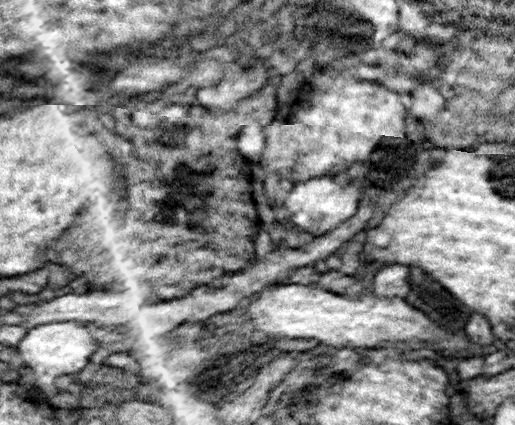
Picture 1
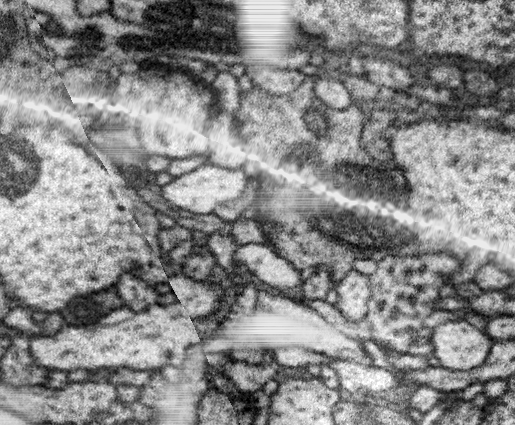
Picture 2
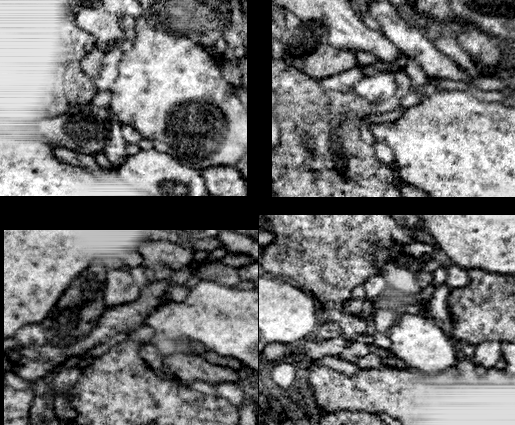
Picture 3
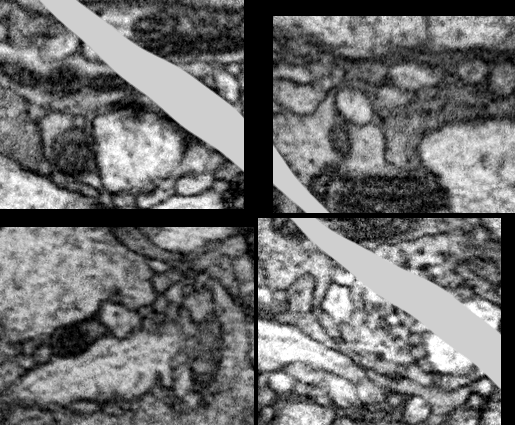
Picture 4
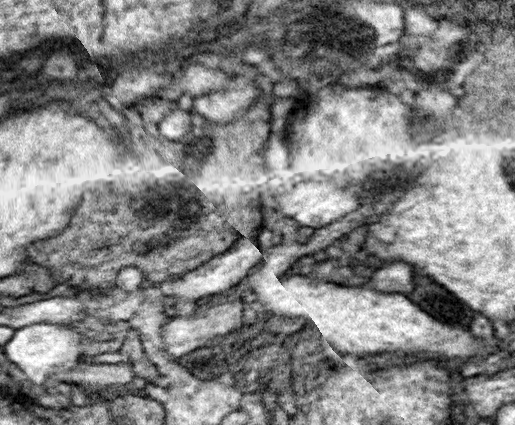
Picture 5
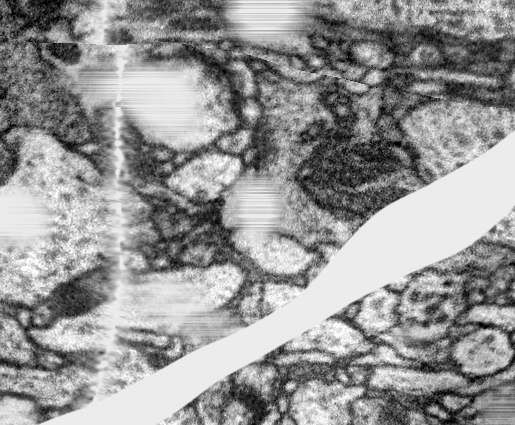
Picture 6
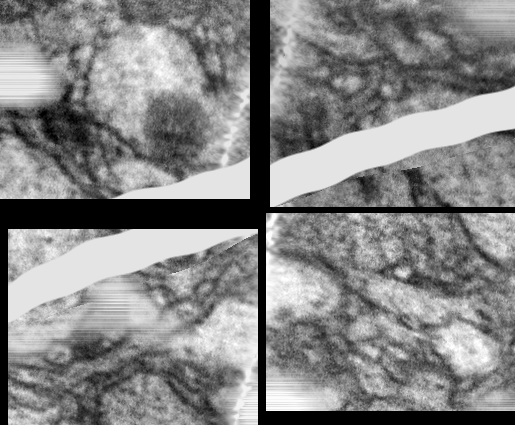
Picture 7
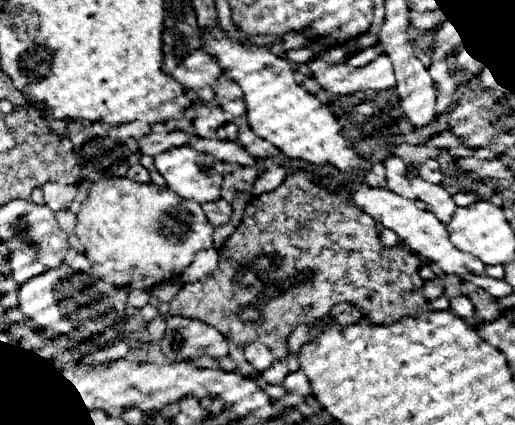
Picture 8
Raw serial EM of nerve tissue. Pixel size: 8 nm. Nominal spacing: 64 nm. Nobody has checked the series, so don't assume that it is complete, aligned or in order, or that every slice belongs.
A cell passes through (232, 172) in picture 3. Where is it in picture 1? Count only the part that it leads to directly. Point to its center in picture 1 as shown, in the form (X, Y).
(276, 188)

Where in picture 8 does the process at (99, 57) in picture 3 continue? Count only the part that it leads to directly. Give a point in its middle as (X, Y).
(58, 196)

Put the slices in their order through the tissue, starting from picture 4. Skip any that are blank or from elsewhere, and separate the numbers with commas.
4, 2, 6, 5, 1, 8, 7, 3

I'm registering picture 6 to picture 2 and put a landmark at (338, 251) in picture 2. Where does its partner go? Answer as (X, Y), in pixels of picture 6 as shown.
(336, 220)

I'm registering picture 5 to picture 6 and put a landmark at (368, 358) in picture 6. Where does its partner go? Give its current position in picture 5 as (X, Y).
(146, 357)

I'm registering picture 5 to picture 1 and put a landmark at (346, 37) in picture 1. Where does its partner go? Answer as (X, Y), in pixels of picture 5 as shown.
(346, 42)

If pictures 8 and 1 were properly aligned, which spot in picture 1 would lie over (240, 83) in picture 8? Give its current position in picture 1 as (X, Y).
(351, 303)

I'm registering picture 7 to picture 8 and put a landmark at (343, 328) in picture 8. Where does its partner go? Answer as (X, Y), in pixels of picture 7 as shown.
(433, 184)

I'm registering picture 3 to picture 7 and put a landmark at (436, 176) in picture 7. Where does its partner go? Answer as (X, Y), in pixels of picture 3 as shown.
(417, 164)

